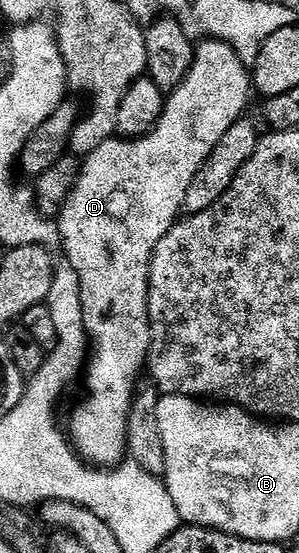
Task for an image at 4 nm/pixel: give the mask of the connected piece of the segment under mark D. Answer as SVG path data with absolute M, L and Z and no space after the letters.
M203 40L195 47L194 61L180 86L174 92L169 93L166 98L166 108L162 111L160 122L153 128L148 135L140 136L137 140L124 140L121 138L111 138L104 142L104 146L96 146L92 154L88 154L82 160L80 178L64 206L61 216L57 217L58 234L60 245L66 251L64 256L65 263L70 265L72 270L80 278L80 298L82 299L82 309L84 310L84 326L86 327L86 338L88 341L88 363L84 369L84 381L86 380L86 400L78 404L78 409L70 416L70 428L68 435L83 461L89 462L94 466L114 466L127 455L126 450L126 427L128 426L128 416L132 410L132 398L140 387L140 381L148 368L150 359L150 318L147 316L148 310L148 290L150 289L150 263L154 257L156 246L160 246L160 238L172 230L172 226L178 223L184 212L184 194L188 194L188 186L192 186L192 178L200 174L200 166L220 146L220 138L232 130L232 126L237 120L243 119L247 115L246 103L252 97L252 72L248 65L228 46L223 40Z

